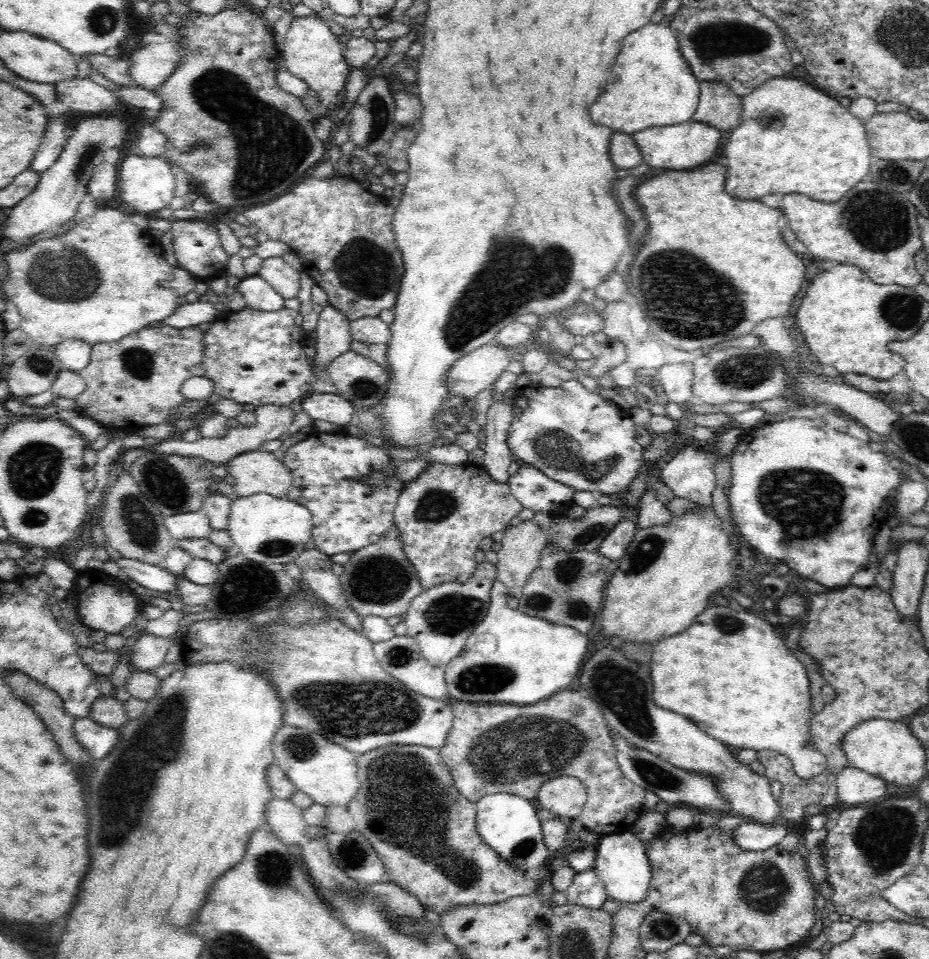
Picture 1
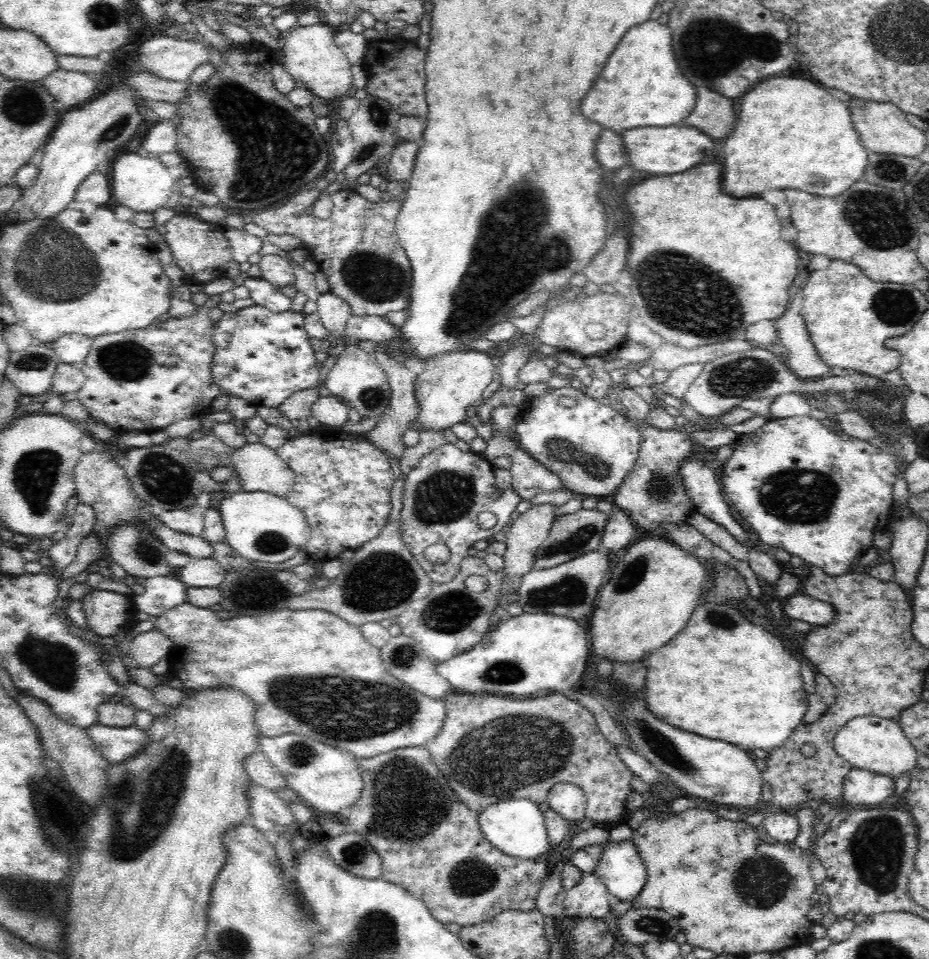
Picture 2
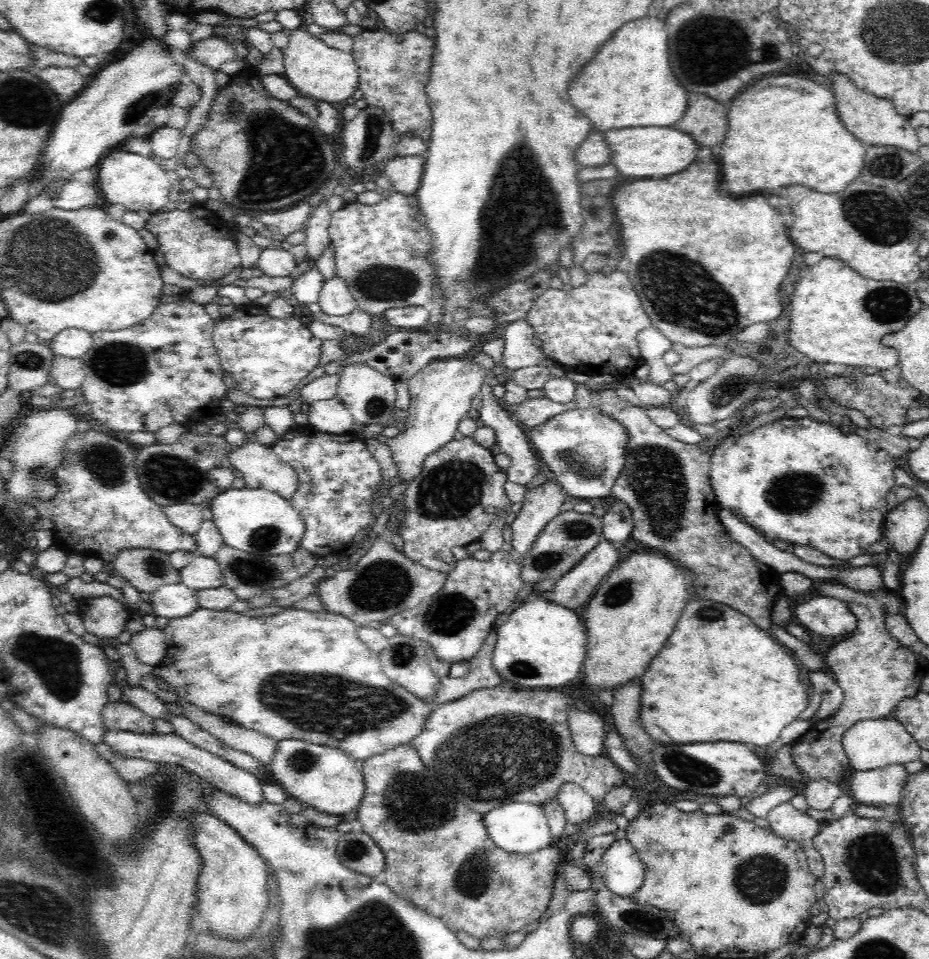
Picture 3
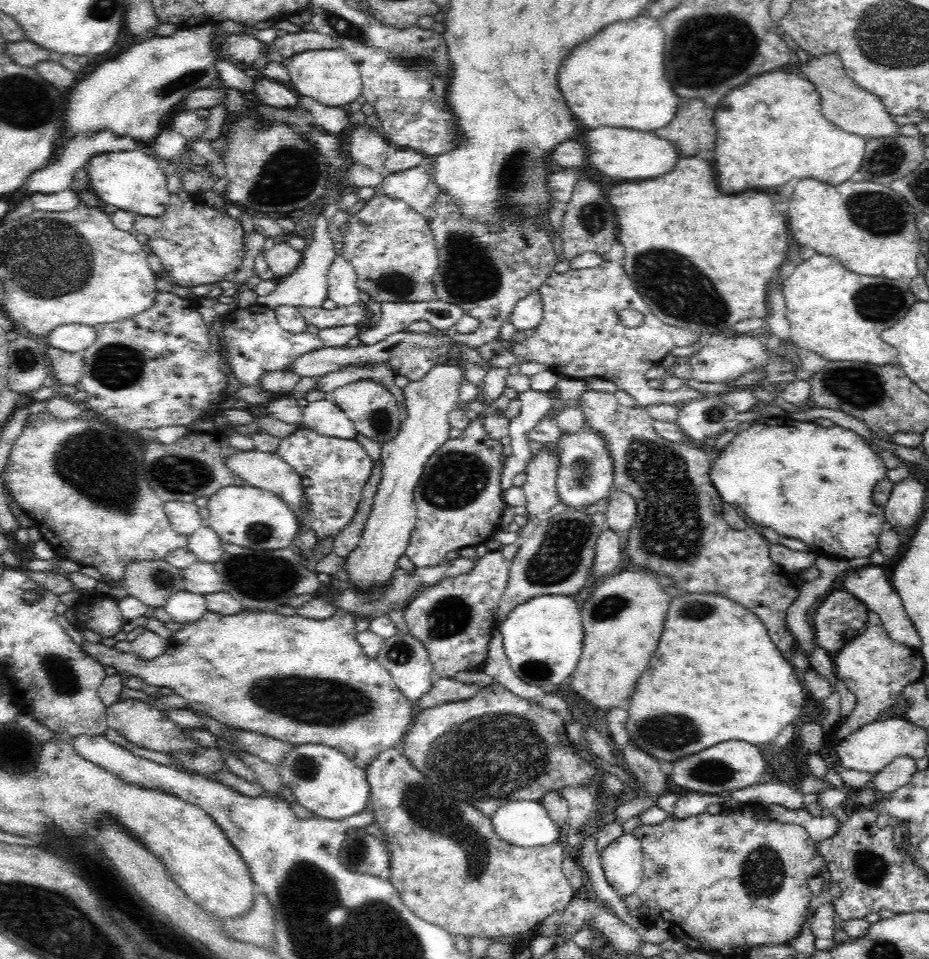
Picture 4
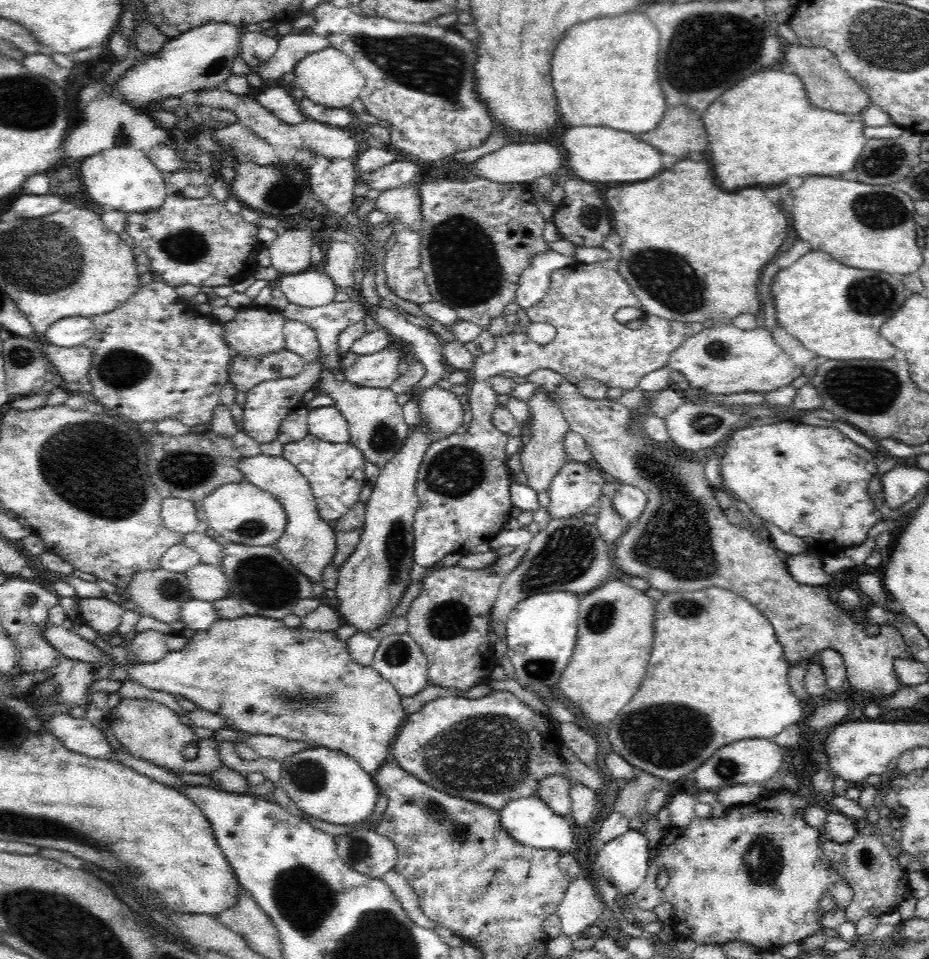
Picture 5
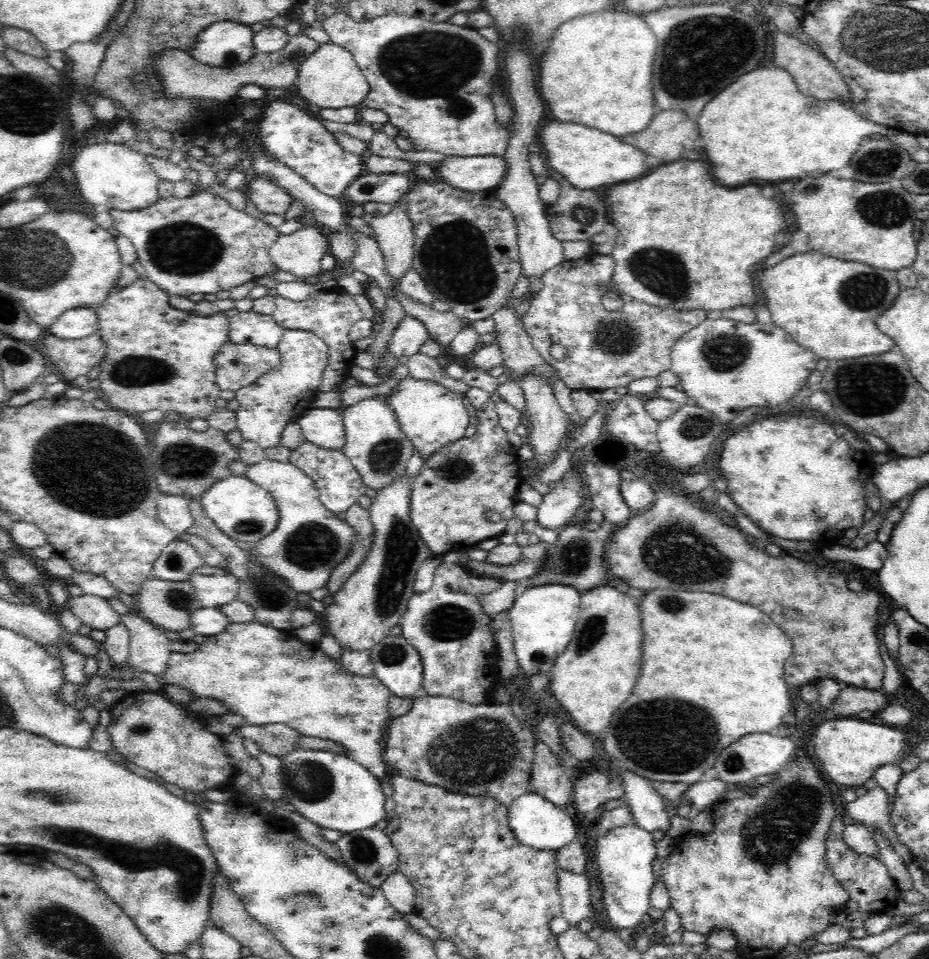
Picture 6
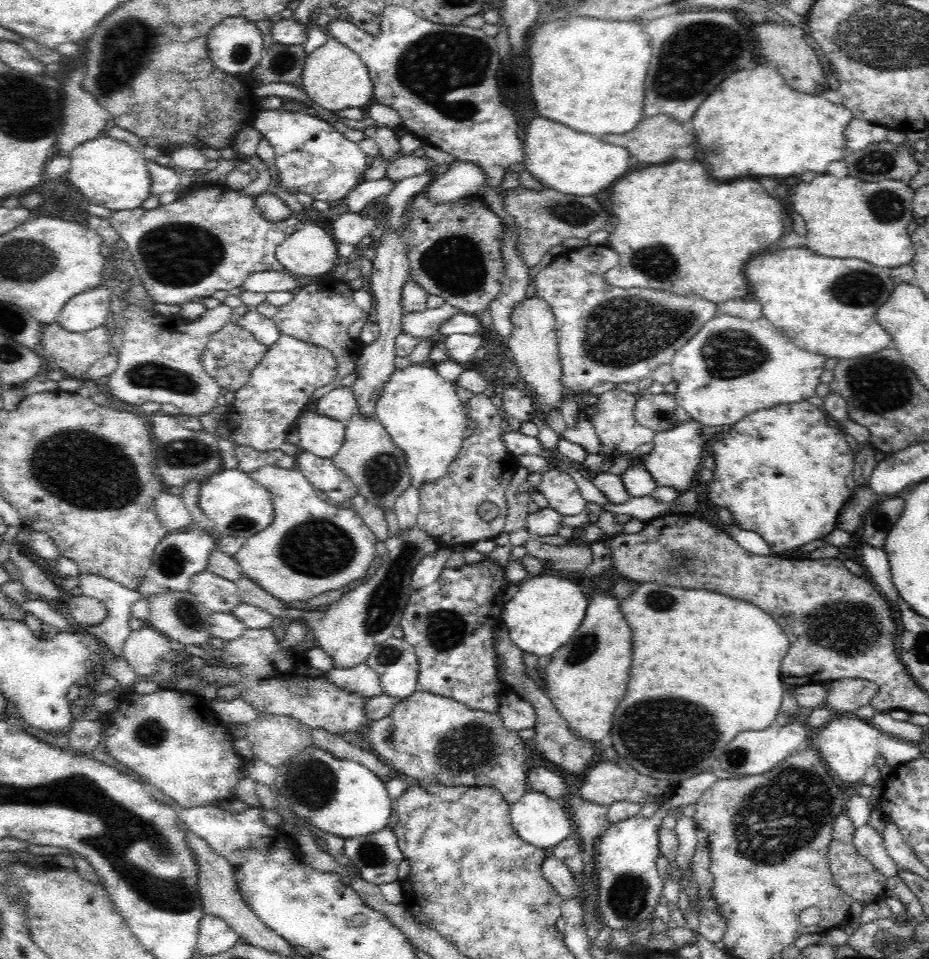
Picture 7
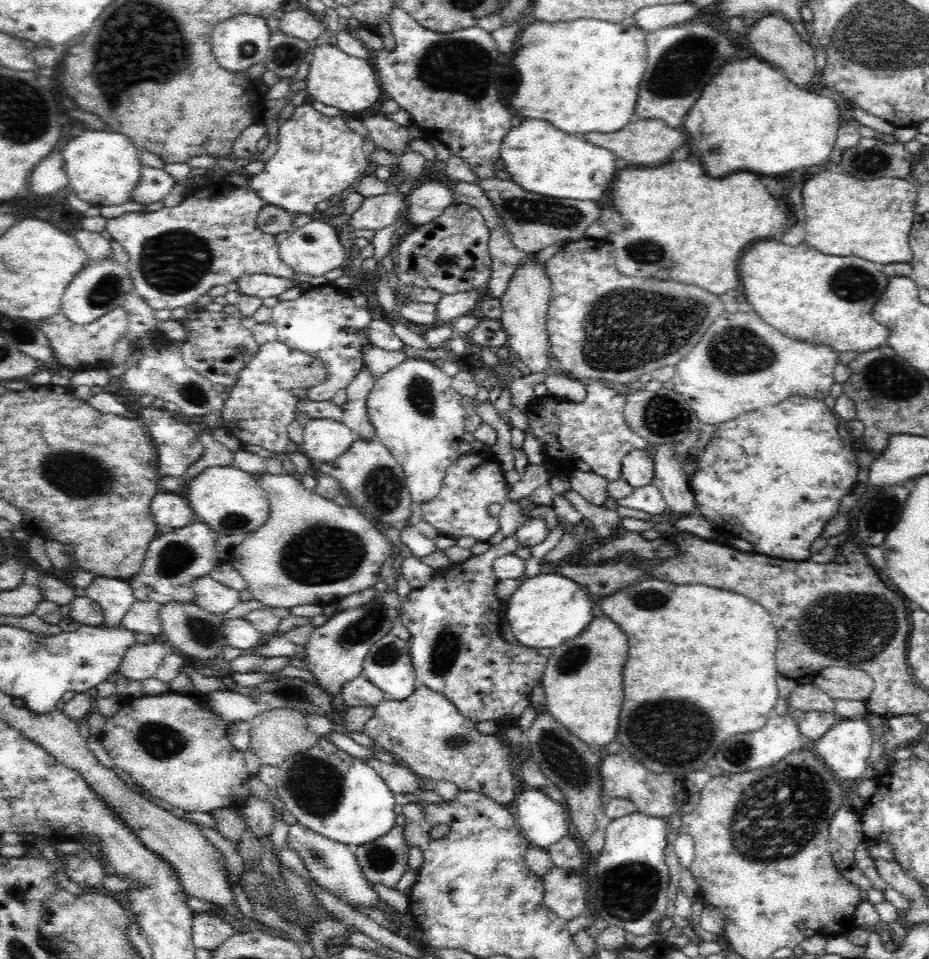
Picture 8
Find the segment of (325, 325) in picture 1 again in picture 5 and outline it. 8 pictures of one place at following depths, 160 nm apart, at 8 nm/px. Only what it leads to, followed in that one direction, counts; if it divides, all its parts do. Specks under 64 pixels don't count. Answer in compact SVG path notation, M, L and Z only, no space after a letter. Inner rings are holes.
M330 242L325 253L324 269L328 277L334 281L338 291L348 290L355 286L357 252L348 242Z

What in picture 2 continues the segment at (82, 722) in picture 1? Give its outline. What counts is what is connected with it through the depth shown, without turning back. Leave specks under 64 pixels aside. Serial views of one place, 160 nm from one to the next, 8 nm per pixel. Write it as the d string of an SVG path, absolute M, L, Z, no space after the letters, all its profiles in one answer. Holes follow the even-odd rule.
M98 723L85 730L99 753L112 764L120 764L150 744L146 732L136 726L122 728Z

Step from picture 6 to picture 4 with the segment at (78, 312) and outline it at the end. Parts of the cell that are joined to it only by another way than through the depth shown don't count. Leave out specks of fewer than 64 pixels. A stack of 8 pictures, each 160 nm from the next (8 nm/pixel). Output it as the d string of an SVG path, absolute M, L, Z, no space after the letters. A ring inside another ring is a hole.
M62 324L56 326L48 334L48 344L52 348L65 350L66 352L80 352L86 350L96 342L96 331L93 326L85 324Z

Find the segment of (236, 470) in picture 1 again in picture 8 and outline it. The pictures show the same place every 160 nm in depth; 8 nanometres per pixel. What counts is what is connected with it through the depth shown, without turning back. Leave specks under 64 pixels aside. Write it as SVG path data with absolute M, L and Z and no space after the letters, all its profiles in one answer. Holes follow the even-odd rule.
M292 469L286 475L266 471L256 479L268 493L270 517L258 530L249 534L238 546L234 546L226 560L240 572L256 601L271 607L289 609L302 604L325 606L338 603L353 592L362 595L383 586L380 567L396 551L394 536L382 535L376 529L378 524L352 503L338 506L333 500L320 496L314 489L306 489L301 479L292 475Z

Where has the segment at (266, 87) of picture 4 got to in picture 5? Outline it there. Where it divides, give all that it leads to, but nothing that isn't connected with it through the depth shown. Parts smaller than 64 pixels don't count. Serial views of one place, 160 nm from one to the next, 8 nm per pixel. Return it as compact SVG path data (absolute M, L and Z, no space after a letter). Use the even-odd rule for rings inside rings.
M280 86L262 88L262 92L257 96L257 101L275 117L290 125L300 124L307 119L296 104L296 99L291 95L291 91Z

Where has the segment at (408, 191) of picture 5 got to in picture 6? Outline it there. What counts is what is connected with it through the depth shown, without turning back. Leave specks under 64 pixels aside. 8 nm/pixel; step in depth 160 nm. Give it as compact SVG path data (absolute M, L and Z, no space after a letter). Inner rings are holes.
M400 204L394 205L386 215L373 216L365 212L362 215L374 230L374 240L381 249L386 271L394 279L395 288L400 288L399 280L413 267L416 236L412 219L406 210L406 206Z

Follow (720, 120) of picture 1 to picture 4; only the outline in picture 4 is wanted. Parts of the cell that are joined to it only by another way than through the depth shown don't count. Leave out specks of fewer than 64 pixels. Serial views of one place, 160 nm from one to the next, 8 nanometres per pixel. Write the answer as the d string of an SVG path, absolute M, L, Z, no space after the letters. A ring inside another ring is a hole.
M700 99L680 100L680 108L672 118L670 126L658 129L658 136L666 138L680 146L682 156L692 156L690 152L698 144L714 146L714 107L708 107Z

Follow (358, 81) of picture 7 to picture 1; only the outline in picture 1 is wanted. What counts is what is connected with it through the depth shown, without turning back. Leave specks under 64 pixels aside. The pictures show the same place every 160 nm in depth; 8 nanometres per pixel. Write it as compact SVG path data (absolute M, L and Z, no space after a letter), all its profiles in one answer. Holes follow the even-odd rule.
M314 16L296 18L281 42L281 53L287 69L298 78L308 83L309 88L315 90L321 103L333 109L338 95L342 94L352 68L344 56L344 39L334 34L327 22Z

